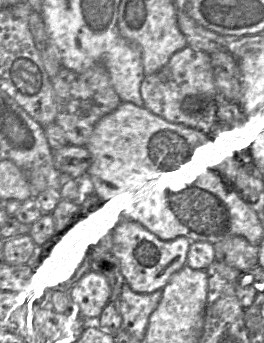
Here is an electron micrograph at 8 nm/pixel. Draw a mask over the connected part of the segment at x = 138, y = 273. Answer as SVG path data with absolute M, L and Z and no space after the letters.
M112 215L112 236L109 249L118 260L125 281L136 292L163 289L171 274L186 264L191 242L185 236L161 240L133 218Z

